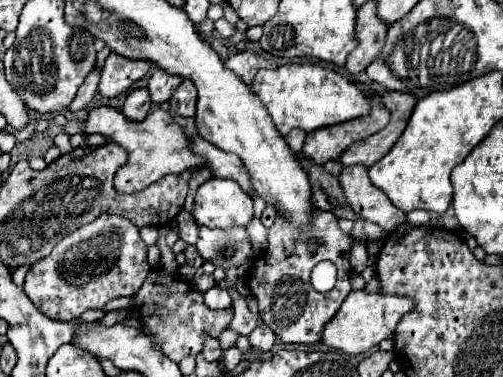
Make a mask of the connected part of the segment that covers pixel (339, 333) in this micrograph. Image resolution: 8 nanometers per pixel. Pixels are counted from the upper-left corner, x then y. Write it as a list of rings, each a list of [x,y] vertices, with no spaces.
[[[351,291],[345,303],[341,305],[339,313],[329,321],[329,325],[323,329],[323,343],[331,349],[359,355],[369,351],[371,347],[379,345],[383,339],[393,339],[395,327],[399,319],[405,313],[411,313],[415,309],[413,299],[401,297],[401,295],[389,295],[389,293],[365,293],[365,291]]]

